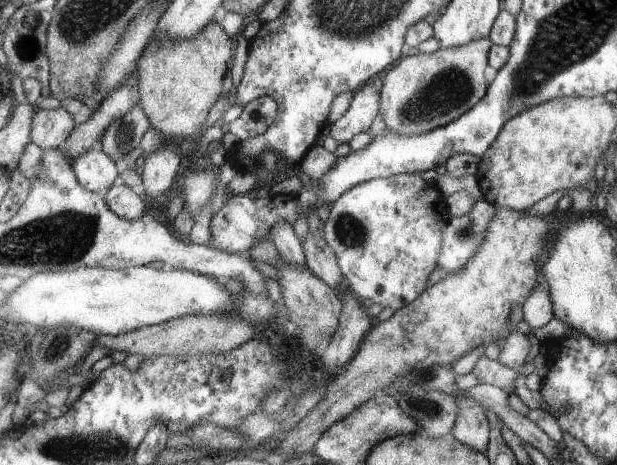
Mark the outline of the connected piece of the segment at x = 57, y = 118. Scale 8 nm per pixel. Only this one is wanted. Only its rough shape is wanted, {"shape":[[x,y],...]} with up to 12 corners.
{"shape":[[63,107],[36,108],[32,142],[59,148],[76,126]]}

